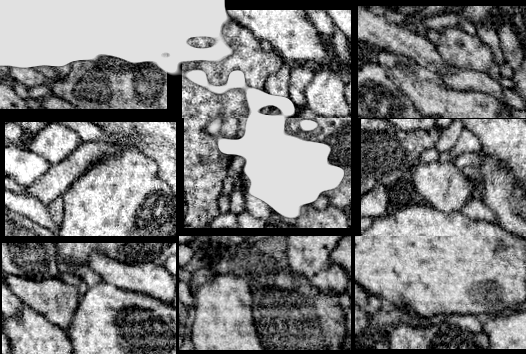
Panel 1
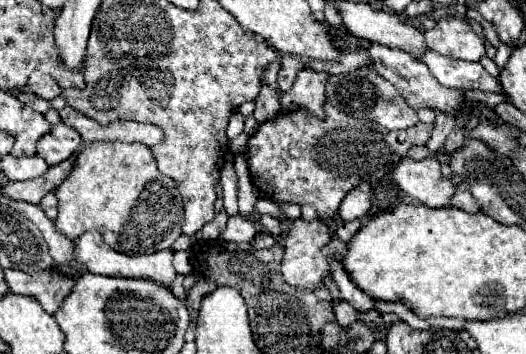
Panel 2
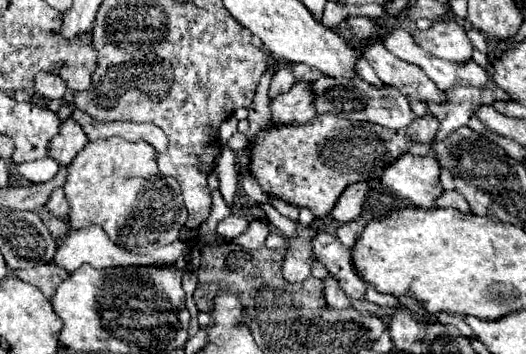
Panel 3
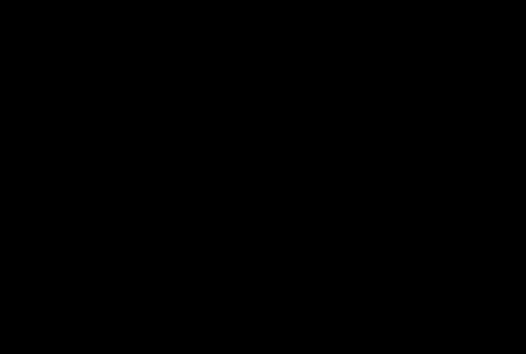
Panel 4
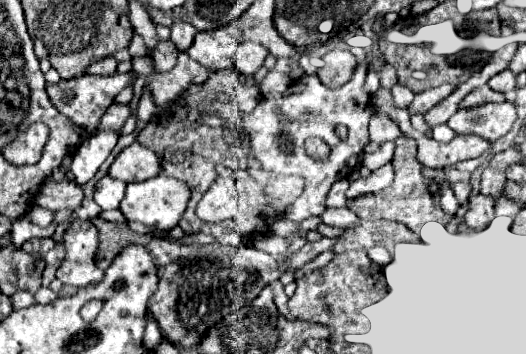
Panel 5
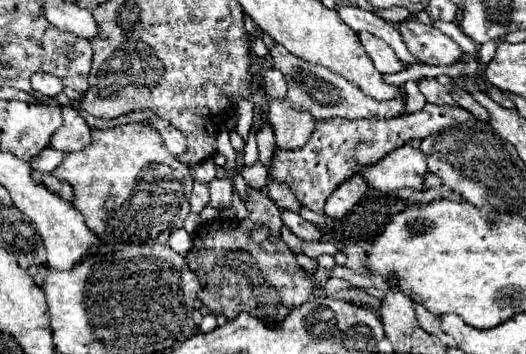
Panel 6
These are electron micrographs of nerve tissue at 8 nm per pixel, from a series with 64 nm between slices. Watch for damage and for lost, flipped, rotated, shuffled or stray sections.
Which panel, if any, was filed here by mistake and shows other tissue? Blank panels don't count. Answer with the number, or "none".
5

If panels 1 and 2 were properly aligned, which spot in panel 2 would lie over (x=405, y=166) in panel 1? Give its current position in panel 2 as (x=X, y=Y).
(x=391, y=165)

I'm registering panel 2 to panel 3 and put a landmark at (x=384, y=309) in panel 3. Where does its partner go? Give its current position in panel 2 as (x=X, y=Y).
(x=383, y=312)

